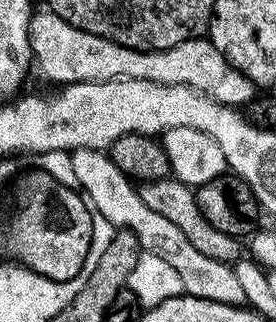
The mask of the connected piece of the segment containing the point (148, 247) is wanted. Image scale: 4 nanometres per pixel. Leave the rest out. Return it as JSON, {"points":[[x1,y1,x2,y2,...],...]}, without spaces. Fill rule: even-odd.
{"points":[[77,148,69,157,68,171,71,176,77,179,76,187,83,193,86,201,95,210,99,210,99,214,103,214,103,218,107,218,107,222,111,222,113,227,118,230,124,230,135,234,135,238,141,243,142,252,150,252,155,254,155,258,163,258,163,262,168,262,170,266,179,273,179,279,183,281,185,287,184,295,194,296,200,300,214,300,220,304,236,304,244,305,246,299,242,289,242,285,236,278,236,270,232,263,224,264,215,258,207,258,207,254,199,254,199,250,195,250,195,246,191,246,191,242,187,242,187,237,181,233,178,228,167,222,167,218,155,214,155,210,151,210,144,204,140,191,135,187,134,181,123,174,123,170,119,170,119,166,115,166,115,162,102,149,99,148]]}

